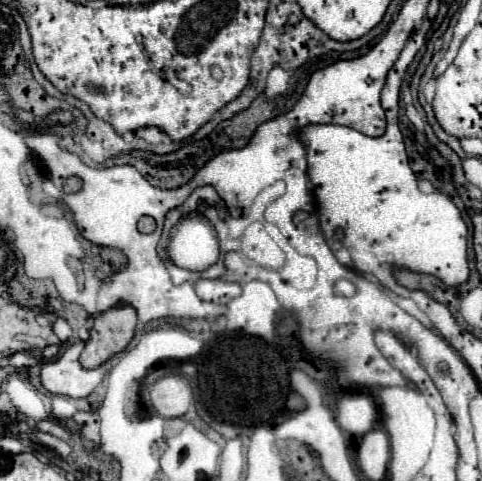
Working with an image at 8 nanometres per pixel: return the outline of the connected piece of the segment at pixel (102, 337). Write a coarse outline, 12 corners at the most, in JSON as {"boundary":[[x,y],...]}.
{"boundary":[[132,306],[106,310],[80,356],[98,368],[122,352],[136,330]]}

